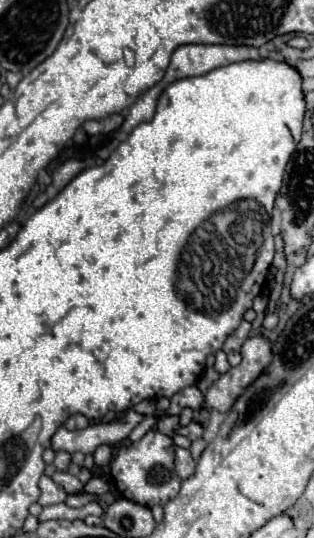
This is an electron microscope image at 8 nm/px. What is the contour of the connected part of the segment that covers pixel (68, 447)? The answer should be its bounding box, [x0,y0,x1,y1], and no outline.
[52,409,142,453]

